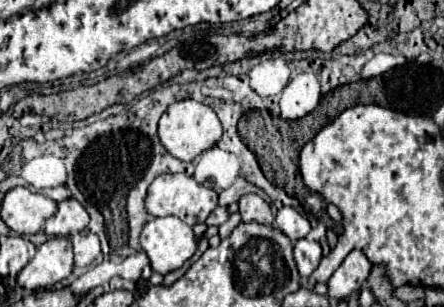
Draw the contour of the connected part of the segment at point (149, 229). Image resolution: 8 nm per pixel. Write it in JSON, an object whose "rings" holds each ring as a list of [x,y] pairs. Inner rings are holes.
{"rings":[[[172,215],[150,219],[142,229],[140,245],[152,269],[160,275],[182,267],[182,263],[196,253],[196,237],[190,225]]]}

